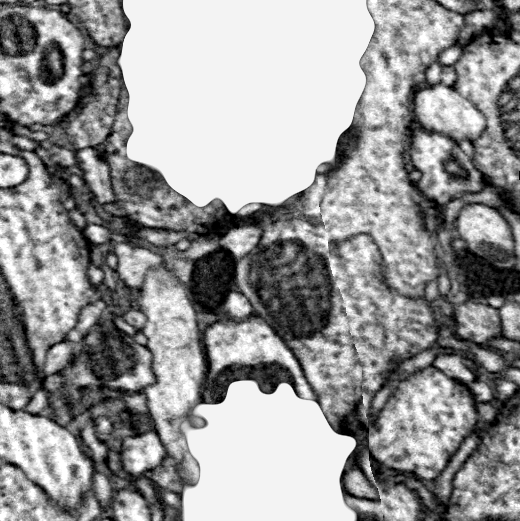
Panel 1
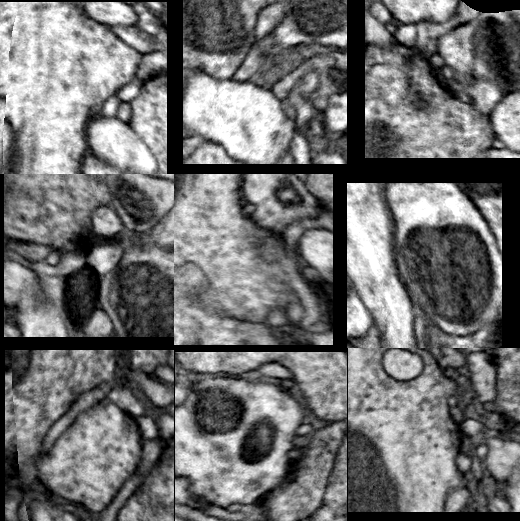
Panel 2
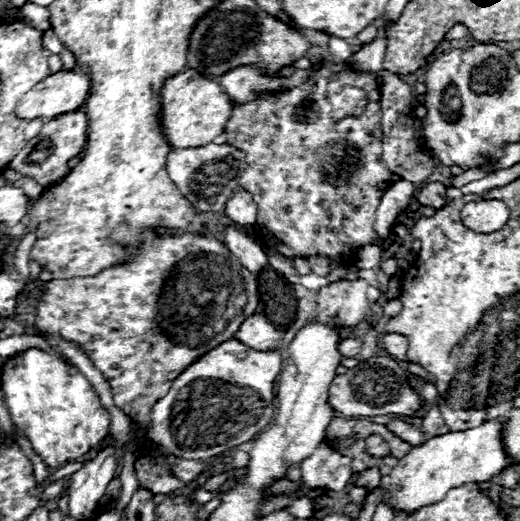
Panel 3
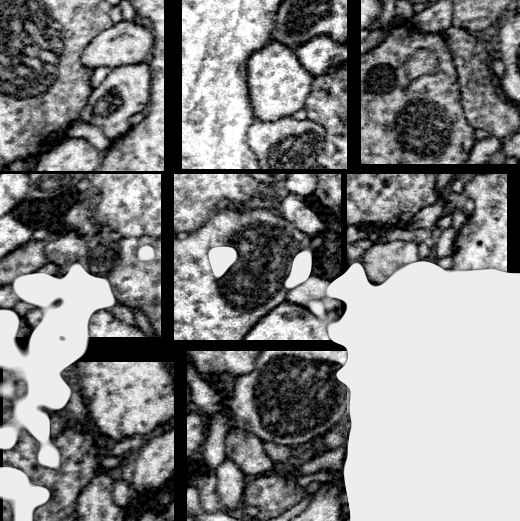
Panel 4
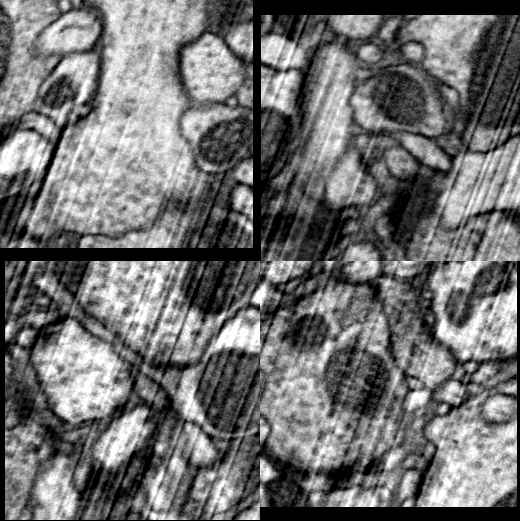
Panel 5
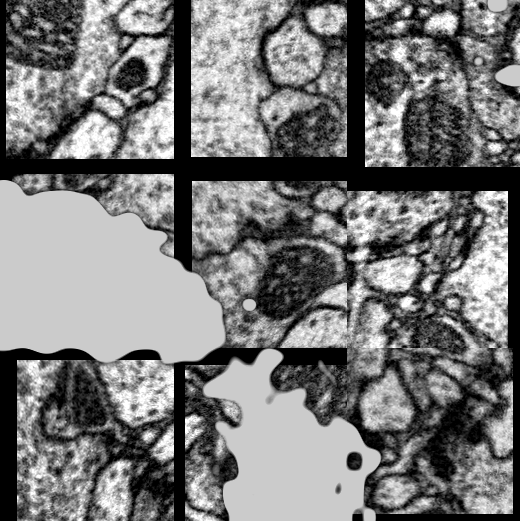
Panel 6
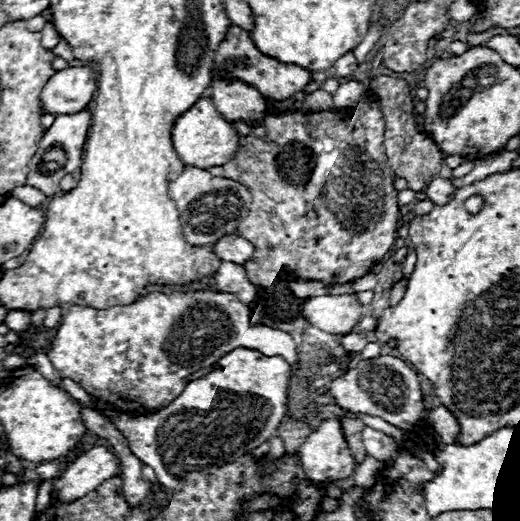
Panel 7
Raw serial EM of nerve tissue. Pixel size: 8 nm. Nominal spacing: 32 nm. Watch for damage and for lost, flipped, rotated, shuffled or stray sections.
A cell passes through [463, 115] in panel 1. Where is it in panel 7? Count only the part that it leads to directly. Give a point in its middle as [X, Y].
[70, 91]

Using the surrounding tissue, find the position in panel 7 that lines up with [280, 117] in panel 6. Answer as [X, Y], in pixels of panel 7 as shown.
[186, 197]

